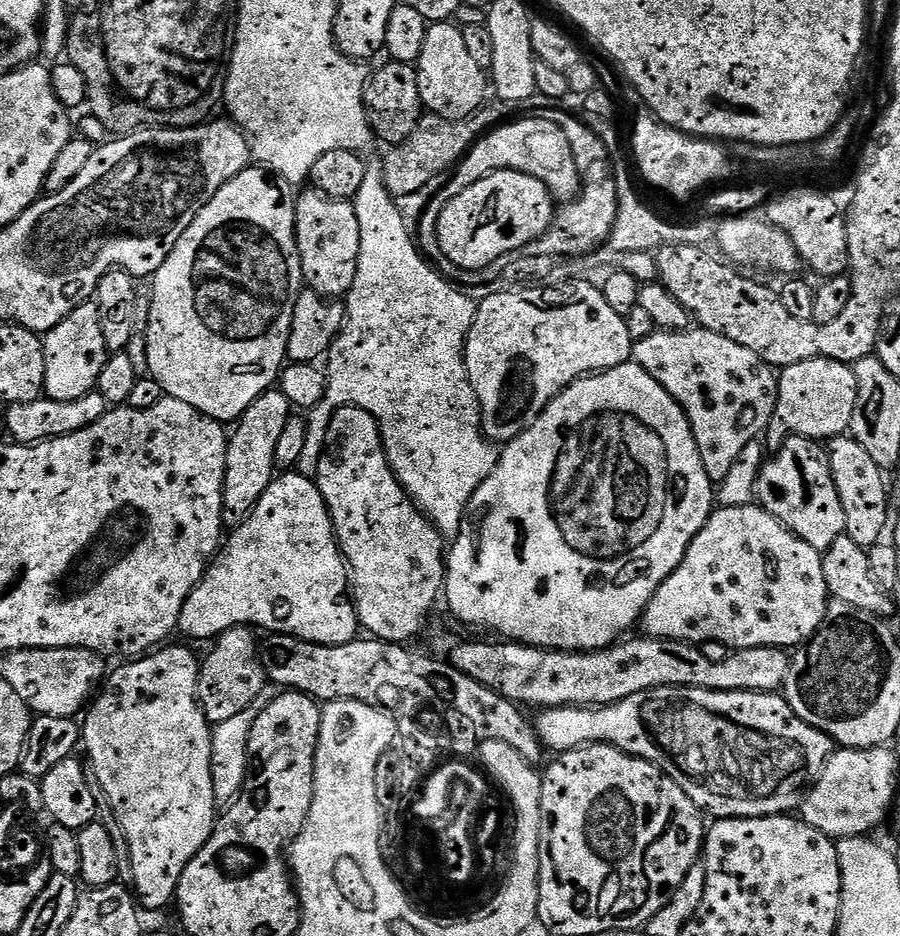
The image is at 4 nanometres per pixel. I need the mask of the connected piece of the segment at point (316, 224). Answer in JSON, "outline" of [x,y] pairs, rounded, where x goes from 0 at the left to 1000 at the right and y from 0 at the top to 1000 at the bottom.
{"outline":[[[346,203],[334,208],[329,216],[329,262],[333,268],[336,293],[339,304],[346,311],[361,318],[382,318],[393,306],[393,293],[398,288],[400,270],[400,243],[394,217],[384,214],[372,214],[354,203]]]}

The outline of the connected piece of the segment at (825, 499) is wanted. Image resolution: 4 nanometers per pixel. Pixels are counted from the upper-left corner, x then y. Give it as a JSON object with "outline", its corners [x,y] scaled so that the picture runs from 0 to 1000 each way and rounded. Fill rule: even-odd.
{"outline":[[[894,466],[874,467],[876,471],[862,483],[862,488],[850,495],[849,501],[842,506],[840,516],[840,534],[843,542],[849,543],[857,551],[864,553],[900,583],[909,588],[921,585],[928,577],[939,572],[940,549],[936,545],[936,536],[931,532],[929,516],[924,510],[924,500],[920,496],[920,483],[908,471],[897,470]]]}

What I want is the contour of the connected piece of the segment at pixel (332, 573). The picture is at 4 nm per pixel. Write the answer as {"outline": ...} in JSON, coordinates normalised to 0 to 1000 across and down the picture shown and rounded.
{"outline":[[[329,502],[308,507],[279,547],[263,560],[267,561],[262,569],[254,577],[252,574],[227,616],[207,639],[198,668],[201,676],[204,674],[218,684],[234,685],[257,671],[283,669],[294,671],[298,677],[329,679],[350,688],[383,688],[397,683],[398,663],[396,646],[389,636],[389,608],[378,590],[369,551],[350,512],[333,509]]]}

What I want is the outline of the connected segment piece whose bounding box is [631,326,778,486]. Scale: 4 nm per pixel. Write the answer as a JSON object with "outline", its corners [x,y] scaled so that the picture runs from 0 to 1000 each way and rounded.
{"outline":[[[777,348],[766,349],[758,355],[731,353],[722,357],[722,361],[713,361],[703,366],[701,384],[756,431],[756,437],[769,456],[780,498],[792,518],[800,518],[802,511],[811,506],[820,485],[824,485],[827,478],[836,470],[844,470],[853,452],[859,452],[862,442],[863,399],[858,390],[842,382],[838,374],[829,374],[829,370],[820,370],[820,365],[811,365],[811,361],[802,357],[793,357]]]}

